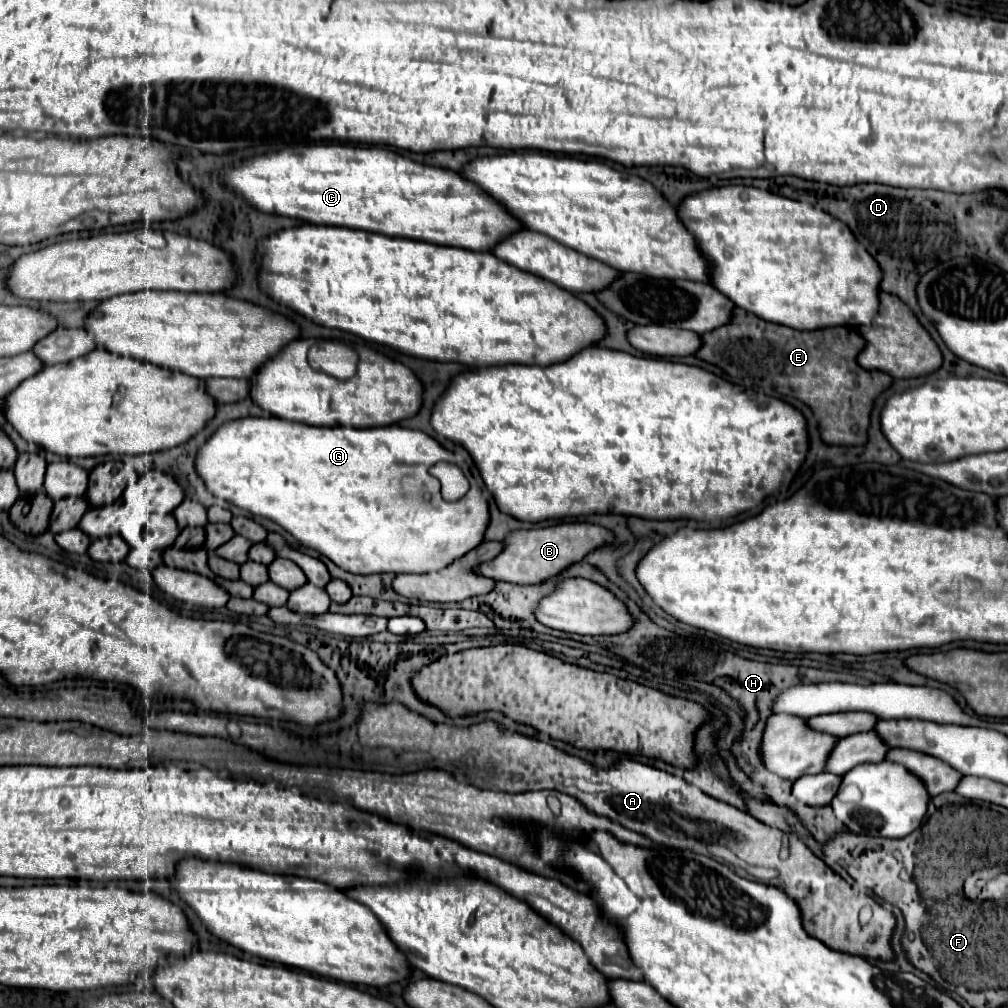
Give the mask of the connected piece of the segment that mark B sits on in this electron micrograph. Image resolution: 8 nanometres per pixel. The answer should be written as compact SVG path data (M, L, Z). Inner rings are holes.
M560 523L544 529L522 529L510 531L504 539L504 549L494 559L480 563L474 567L476 575L490 577L494 581L508 581L508 583L540 583L548 577L560 573L568 565L580 561L590 549L596 549L604 543L610 543L614 535L598 525L590 523ZM592 535L592 543L590 543Z

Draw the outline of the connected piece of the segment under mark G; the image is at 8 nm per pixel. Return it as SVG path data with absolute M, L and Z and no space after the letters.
M244 417L244 419L222 423L214 431L214 435L200 445L200 449L196 453L194 469L200 475L200 479L204 481L206 489L218 501L232 503L232 505L236 505L238 509L242 509L242 511L246 511L250 515L266 517L266 519L278 523L296 541L300 541L304 547L322 553L324 557L328 557L330 561L334 561L344 571L360 573L360 575L370 575L370 573L428 573L428 571L444 569L454 559L462 557L464 553L468 553L470 549L474 549L482 541L486 525L488 525L488 503L486 503L486 499L484 499L478 483L472 479L472 487L470 487L470 491L462 499L458 499L458 501L444 501L442 495L440 495L438 479L428 473L428 469L434 463L438 463L438 461L452 461L452 463L460 463L462 467L466 467L454 453L446 451L438 441L434 441L426 433L414 431L414 429L406 429L406 427L400 427L400 425L370 427L370 429L310 427L310 425L304 425L304 423L292 423L292 421L284 421L284 419L278 419L278 417Z

